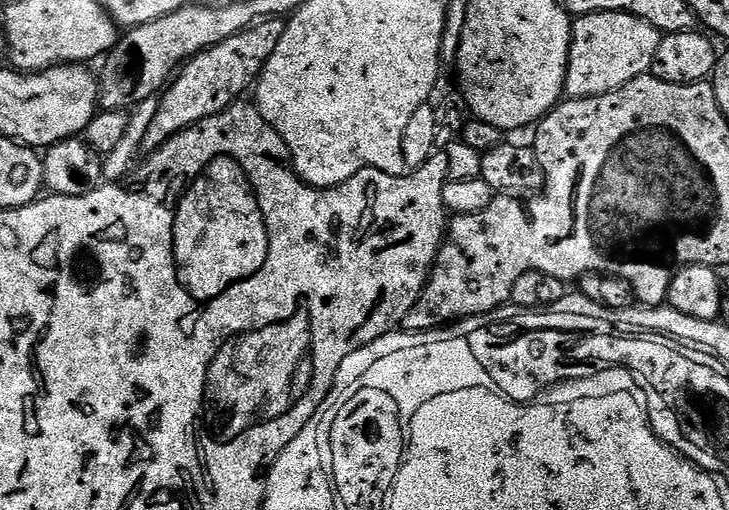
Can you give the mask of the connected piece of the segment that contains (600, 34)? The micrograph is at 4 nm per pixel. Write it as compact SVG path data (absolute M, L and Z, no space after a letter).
M595 12L589 16L575 17L572 25L572 45L570 46L570 62L566 70L564 91L571 99L594 98L602 94L610 94L610 90L618 90L626 86L626 82L634 82L634 78L645 75L654 62L654 54L662 34L650 22L642 18L634 18L621 12Z

